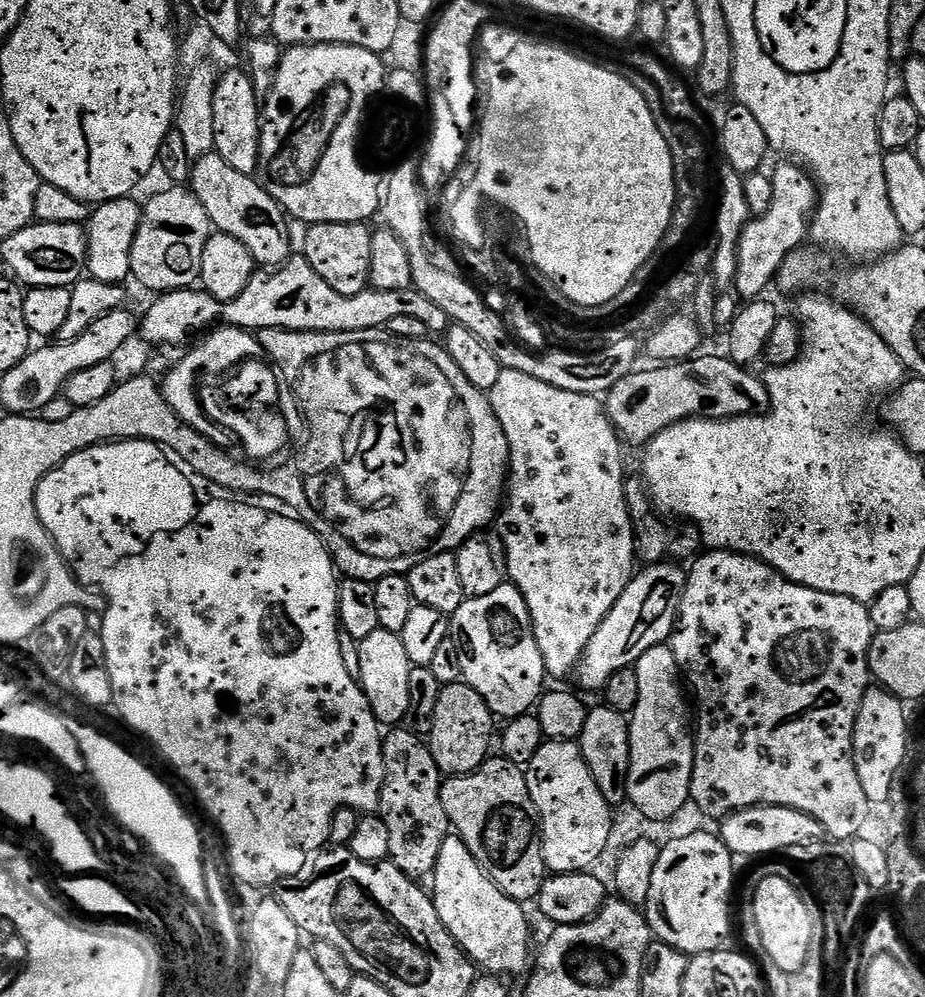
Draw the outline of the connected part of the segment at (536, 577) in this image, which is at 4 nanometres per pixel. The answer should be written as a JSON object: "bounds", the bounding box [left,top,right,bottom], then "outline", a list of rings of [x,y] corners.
{"bounds":[487,368,638,680],"outline":[[[504,368],[498,374],[498,382],[494,382],[491,392],[487,393],[487,398],[492,404],[494,414],[498,418],[498,422],[502,426],[502,430],[506,434],[506,442],[508,443],[508,470],[506,473],[506,495],[502,501],[502,507],[494,521],[495,535],[500,537],[504,553],[506,554],[506,562],[508,563],[506,569],[507,579],[514,587],[522,594],[522,598],[526,598],[526,606],[530,610],[530,618],[534,626],[534,634],[538,638],[538,650],[542,650],[542,662],[544,663],[544,671],[549,677],[552,676],[556,680],[560,680],[563,676],[571,677],[576,671],[576,667],[580,665],[580,660],[584,657],[586,646],[590,646],[590,638],[594,638],[594,634],[598,630],[598,626],[606,618],[606,614],[610,614],[610,610],[614,606],[614,602],[618,602],[618,598],[622,598],[622,590],[626,590],[626,586],[631,582],[634,573],[638,568],[638,532],[634,527],[634,520],[632,524],[632,516],[628,513],[628,500],[624,497],[624,452],[620,449],[622,445],[621,437],[618,435],[615,428],[613,428],[610,418],[608,417],[608,409],[602,403],[600,396],[587,396],[586,394],[574,394],[570,390],[558,390],[554,386],[550,386],[546,382],[538,382],[538,378],[530,378],[530,374],[522,374],[518,370],[510,370]]]}

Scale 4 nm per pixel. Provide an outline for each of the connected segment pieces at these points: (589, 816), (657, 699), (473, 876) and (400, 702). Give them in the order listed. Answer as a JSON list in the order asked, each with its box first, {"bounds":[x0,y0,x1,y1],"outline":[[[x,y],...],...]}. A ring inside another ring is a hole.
[{"bounds":[526,740,614,873],"outline":[[[548,740],[526,766],[526,775],[544,838],[544,861],[549,873],[589,871],[606,850],[614,808],[602,798],[602,790],[598,790],[598,782],[594,782],[582,758],[579,743]]]},{"bounds":[627,644,695,820],"outline":[[[659,644],[646,650],[634,665],[638,674],[638,702],[629,719],[631,730],[630,774],[627,776],[628,800],[654,820],[666,820],[680,810],[691,799],[689,786],[693,776],[693,754],[695,737],[692,721],[688,718],[688,708],[684,700],[682,673],[674,658],[671,645]]]},{"bounds":[430,834,532,974],"outline":[[[450,834],[442,844],[430,883],[430,895],[438,910],[438,918],[442,918],[442,926],[446,926],[473,964],[488,974],[529,971],[532,932],[528,929],[525,905],[510,899],[484,873],[484,867],[476,861],[474,854],[470,854],[466,842],[459,836]]]},{"bounds":[358,628,412,726],"outline":[[[384,628],[374,630],[370,638],[359,641],[360,653],[358,666],[360,674],[358,683],[364,692],[364,697],[370,702],[372,713],[381,726],[400,726],[404,724],[408,699],[410,699],[410,670],[412,663],[406,654],[406,646],[402,638]]]}]

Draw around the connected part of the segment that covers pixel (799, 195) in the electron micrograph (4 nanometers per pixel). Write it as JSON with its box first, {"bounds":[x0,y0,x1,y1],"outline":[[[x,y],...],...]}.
{"bounds":[734,162,818,301],"outline":[[[780,162],[776,169],[770,172],[772,186],[772,200],[769,209],[761,216],[753,215],[748,225],[742,230],[738,242],[738,274],[734,285],[734,292],[737,297],[745,301],[753,301],[763,297],[768,287],[773,287],[776,273],[779,272],[782,262],[791,252],[801,247],[803,240],[807,241],[810,236],[810,221],[816,211],[818,203],[818,189],[816,181],[808,175],[807,167],[796,162]]]}

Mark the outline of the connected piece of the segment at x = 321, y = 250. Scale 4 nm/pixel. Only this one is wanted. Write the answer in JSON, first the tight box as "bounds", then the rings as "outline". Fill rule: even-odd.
{"bounds":[304,223,373,296],"outline":[[[367,223],[314,224],[307,229],[304,236],[304,259],[314,266],[315,272],[329,284],[333,290],[343,296],[362,294],[370,286],[370,242],[373,229]]]}

